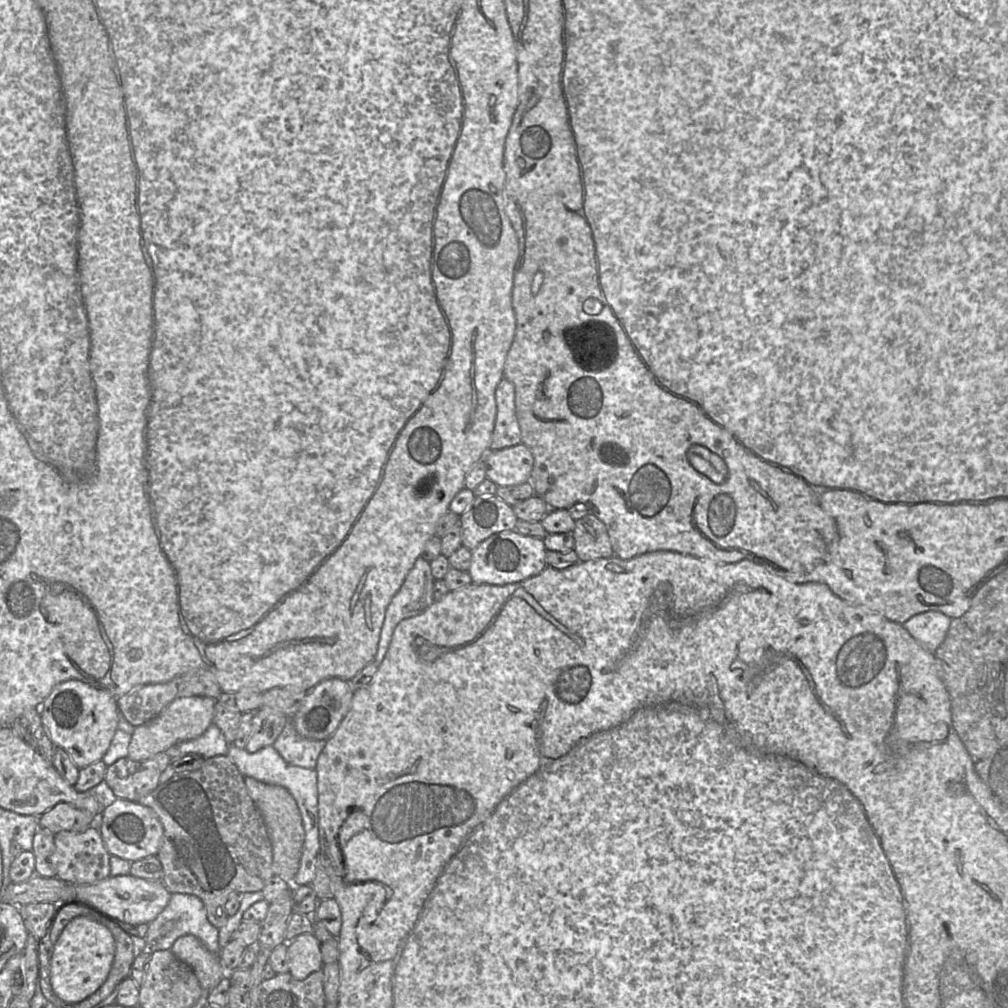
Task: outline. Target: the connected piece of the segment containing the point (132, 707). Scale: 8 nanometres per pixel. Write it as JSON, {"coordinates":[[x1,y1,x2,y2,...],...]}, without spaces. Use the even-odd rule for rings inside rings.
{"coordinates":[[194,669,191,670,181,676,176,678,161,682,161,683,150,683,146,685,141,685,139,687,134,688,132,691,119,696,116,698,117,707,119,710,119,718,120,713,126,719,126,721,134,726,135,728,146,723,147,721,155,718,159,715,171,702,173,702,177,698,186,697,186,696,207,696,211,697,215,700,221,695,222,689,215,678,214,674,208,670,199,670]]}

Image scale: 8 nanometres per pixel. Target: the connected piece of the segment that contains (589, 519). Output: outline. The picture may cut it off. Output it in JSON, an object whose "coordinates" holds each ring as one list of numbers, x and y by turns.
{"coordinates":[[593,513,579,519,573,529,574,548,579,562,614,555,605,524]]}

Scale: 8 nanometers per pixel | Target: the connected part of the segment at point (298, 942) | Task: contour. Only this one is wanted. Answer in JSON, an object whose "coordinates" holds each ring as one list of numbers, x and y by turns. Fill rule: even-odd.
{"coordinates":[[305,933,291,940,287,945,289,974,296,980,321,971,324,961,320,943,312,933]]}

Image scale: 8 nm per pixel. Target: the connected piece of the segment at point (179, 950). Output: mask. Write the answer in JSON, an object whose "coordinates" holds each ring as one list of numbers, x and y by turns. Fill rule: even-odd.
{"coordinates":[[192,935,181,936,171,947,173,954,192,968,205,993,213,989,223,976,230,977,219,961,218,955,211,953,203,943]]}

